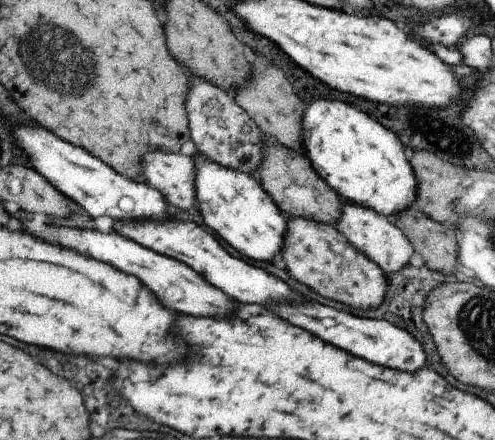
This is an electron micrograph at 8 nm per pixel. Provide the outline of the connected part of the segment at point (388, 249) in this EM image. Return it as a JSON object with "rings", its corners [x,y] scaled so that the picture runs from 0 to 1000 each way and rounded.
{"rings":[[[697,459],[691,491],[679,507],[679,518],[705,545],[709,557],[747,584],[747,591],[766,600],[780,623],[810,616],[816,607],[828,602],[828,582],[836,577],[838,568],[792,495],[764,486],[752,475]]]}

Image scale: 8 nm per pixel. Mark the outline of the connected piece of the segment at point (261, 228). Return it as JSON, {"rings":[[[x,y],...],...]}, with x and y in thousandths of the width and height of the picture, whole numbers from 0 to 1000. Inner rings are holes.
{"rings":[[[404,350],[390,357],[398,377],[398,473],[412,509],[505,591],[549,595],[558,577],[566,582],[576,561],[582,491],[531,430],[521,405],[453,382]]]}

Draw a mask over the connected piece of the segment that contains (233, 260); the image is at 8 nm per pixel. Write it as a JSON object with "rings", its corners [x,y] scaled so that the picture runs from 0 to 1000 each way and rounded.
{"rings":[[[339,498],[337,502],[301,500],[295,505],[234,502],[228,518],[234,527],[242,527],[246,536],[287,555],[291,564],[376,595],[396,618],[408,618],[408,627],[416,627],[416,636],[424,636],[424,645],[448,655],[461,673],[473,675],[479,686],[537,691],[541,695],[545,689],[604,684],[606,670],[578,650],[572,636],[541,623],[529,609],[469,582],[432,534],[416,527],[412,518],[392,505],[356,502],[352,498]]]}

